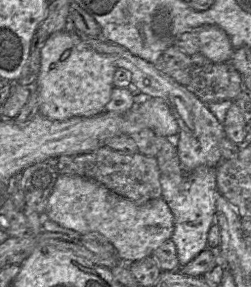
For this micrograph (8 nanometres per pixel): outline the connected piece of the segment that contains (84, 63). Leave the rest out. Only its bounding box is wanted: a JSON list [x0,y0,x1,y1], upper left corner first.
[36,32,116,121]

